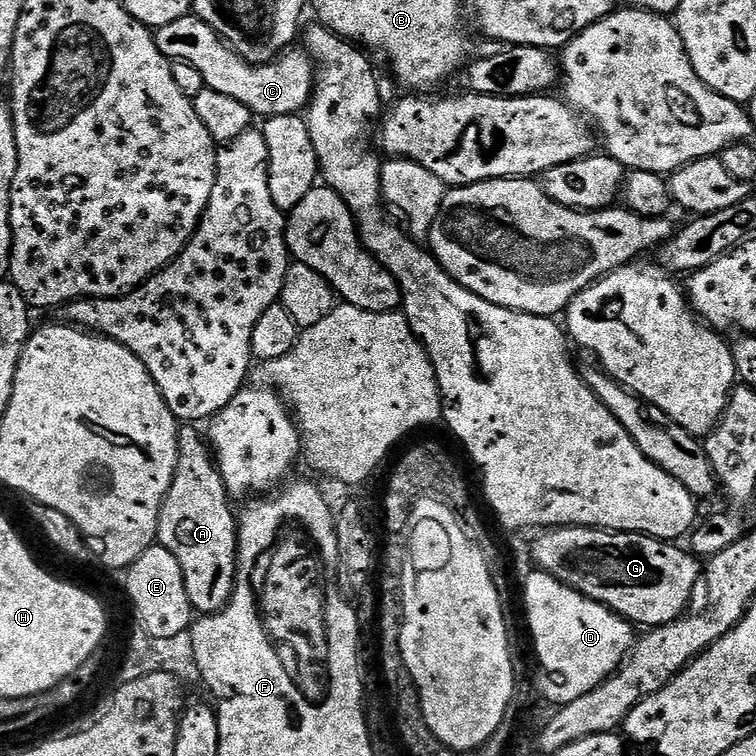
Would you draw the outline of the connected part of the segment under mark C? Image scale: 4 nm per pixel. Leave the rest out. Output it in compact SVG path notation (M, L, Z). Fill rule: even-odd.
M195 14L155 29L154 35L158 50L166 59L170 62L181 60L194 66L194 70L202 74L206 88L226 94L226 98L234 98L234 102L249 108L253 117L295 116L307 109L308 101L312 98L314 65L303 50L285 50L269 64L248 64L221 40L205 20Z

